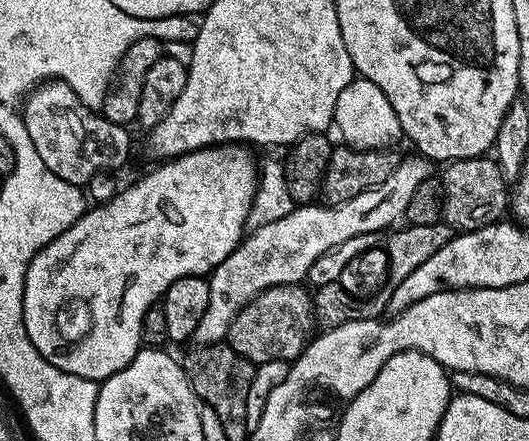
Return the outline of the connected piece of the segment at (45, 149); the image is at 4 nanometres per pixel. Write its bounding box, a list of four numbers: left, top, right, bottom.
[21,80,130,187]

